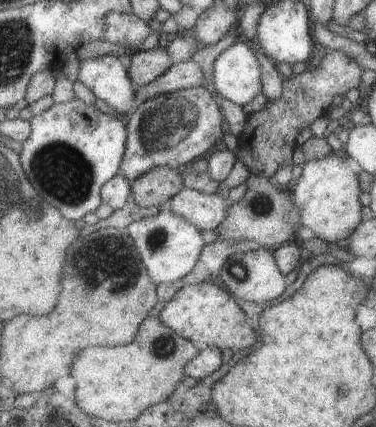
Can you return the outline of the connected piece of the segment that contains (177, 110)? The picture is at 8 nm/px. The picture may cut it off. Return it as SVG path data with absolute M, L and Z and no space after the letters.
M207 85L173 91L143 103L127 124L127 152L121 172L131 183L157 167L186 170L197 159L222 148L224 113Z

